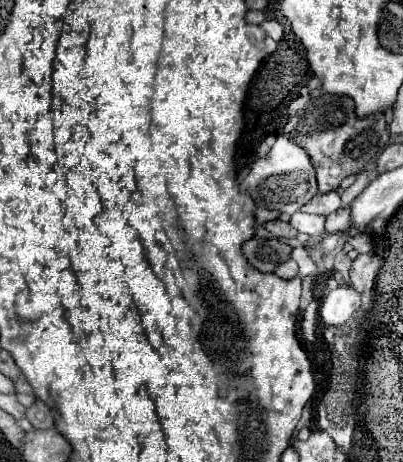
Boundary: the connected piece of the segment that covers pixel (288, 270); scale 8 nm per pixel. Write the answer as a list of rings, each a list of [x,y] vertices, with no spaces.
[[[288,260],[288,262],[282,262],[278,268],[276,268],[276,276],[284,278],[284,280],[290,280],[290,278],[296,278],[298,276],[298,264],[294,260]]]

